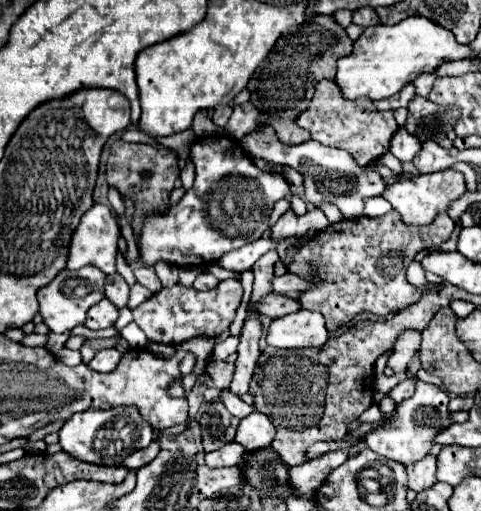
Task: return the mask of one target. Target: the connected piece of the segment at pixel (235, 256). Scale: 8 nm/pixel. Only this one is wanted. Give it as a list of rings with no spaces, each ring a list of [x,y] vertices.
[[[291,237],[279,243],[275,241],[269,241],[269,238],[260,238],[257,241],[253,241],[251,245],[245,245],[243,249],[235,249],[231,253],[225,253],[217,265],[227,269],[227,271],[235,271],[235,273],[243,273],[247,269],[251,269],[251,265],[259,259],[259,251],[261,255],[265,255],[267,251],[271,249],[277,250],[281,260],[284,260],[283,254],[287,251],[287,245],[293,245],[297,241],[297,237]]]

